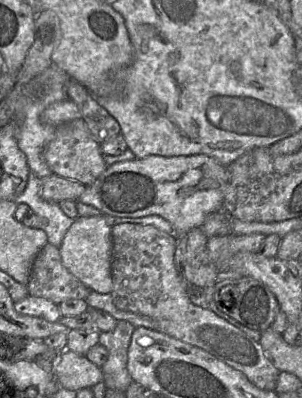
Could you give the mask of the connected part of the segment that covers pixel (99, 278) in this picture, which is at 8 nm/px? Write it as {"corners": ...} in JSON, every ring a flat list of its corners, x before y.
{"corners":[[103,216,77,217,59,246,63,265,91,291,108,294,113,290,112,280,112,226]]}

